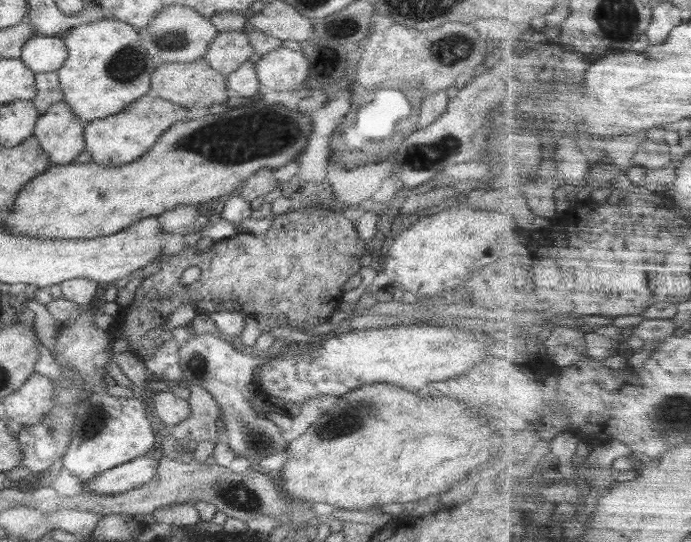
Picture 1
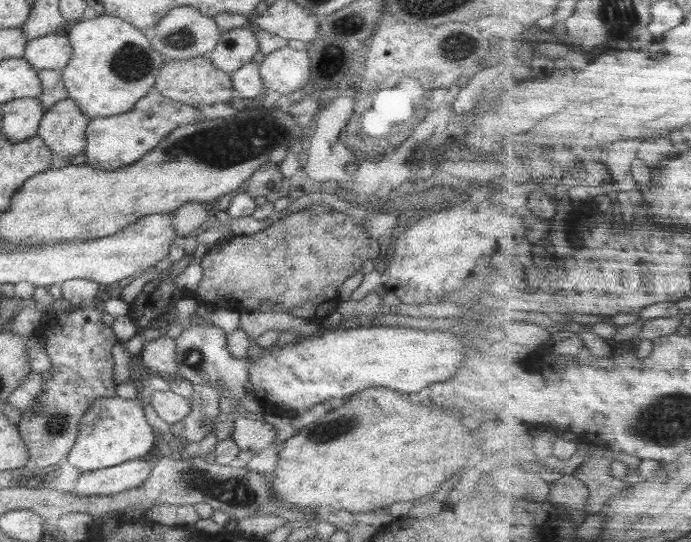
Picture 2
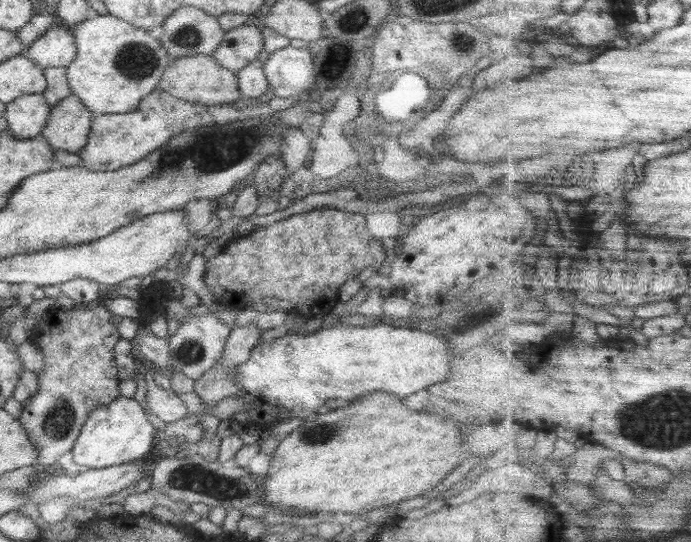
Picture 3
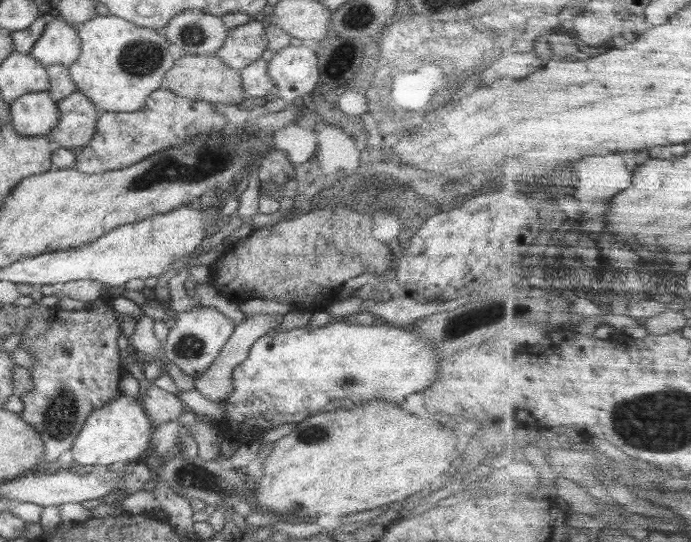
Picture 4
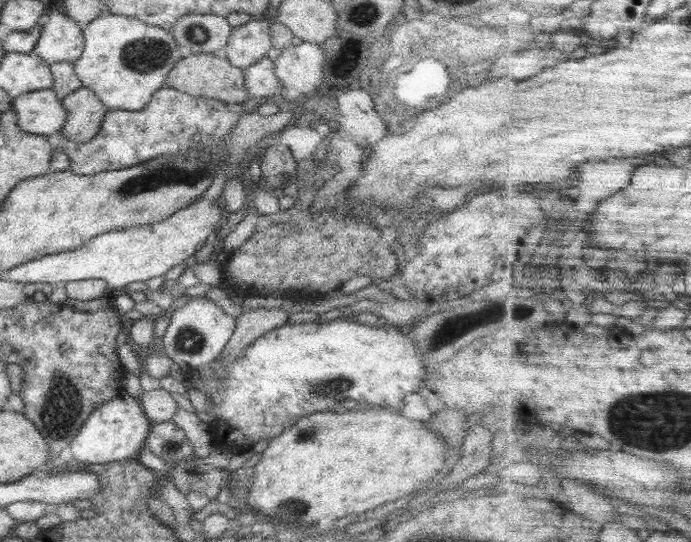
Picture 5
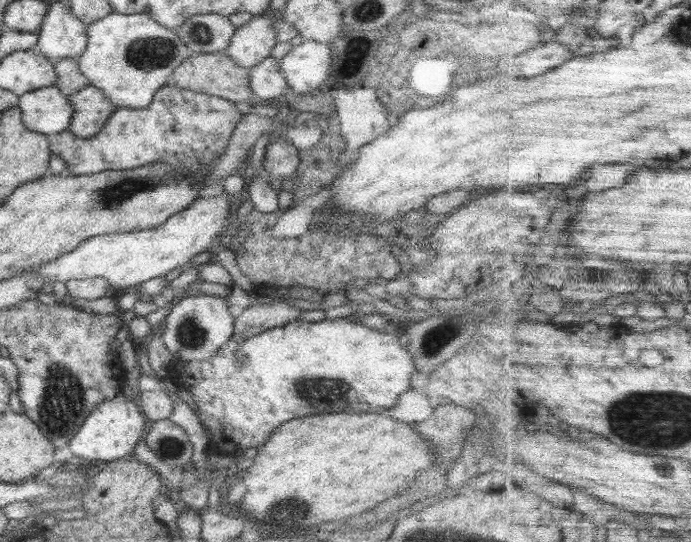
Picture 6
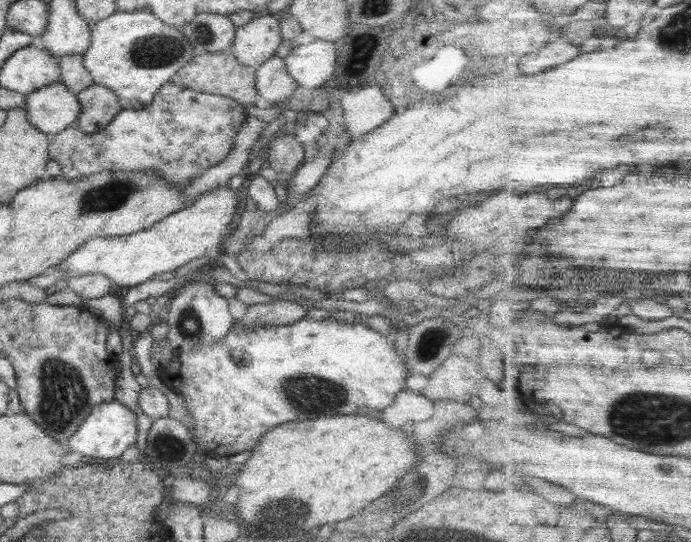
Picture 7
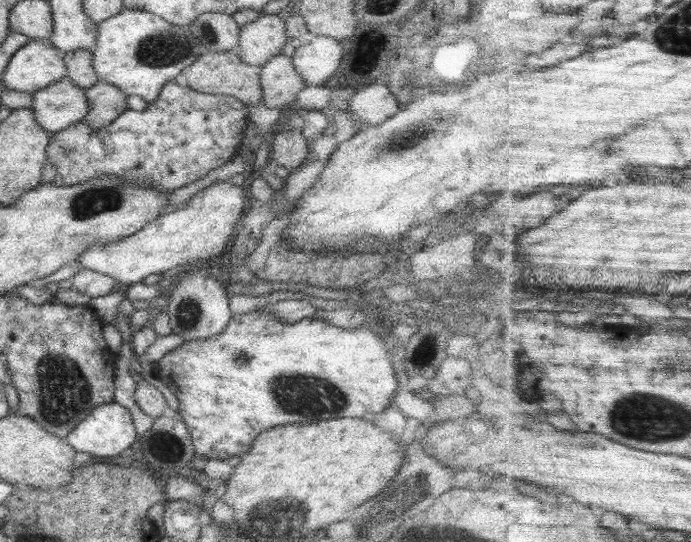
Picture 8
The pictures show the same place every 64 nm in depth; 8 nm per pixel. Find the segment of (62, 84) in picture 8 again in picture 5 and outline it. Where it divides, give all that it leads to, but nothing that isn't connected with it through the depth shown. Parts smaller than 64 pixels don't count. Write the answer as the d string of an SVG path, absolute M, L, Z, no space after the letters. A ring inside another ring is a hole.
M51 89L26 92L13 100L18 126L31 135L49 137L60 133L66 122L67 112L61 100Z

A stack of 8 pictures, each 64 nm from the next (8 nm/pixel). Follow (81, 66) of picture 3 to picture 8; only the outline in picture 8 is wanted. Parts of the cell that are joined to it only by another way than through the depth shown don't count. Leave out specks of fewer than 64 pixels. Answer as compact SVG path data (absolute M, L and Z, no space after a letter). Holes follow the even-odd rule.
M124 8L96 26L95 46L94 51L91 52L92 68L99 76L99 80L102 79L110 86L114 86L126 98L140 96L147 103L152 103L158 99L166 82L174 81L185 67L192 65L206 51L202 44L198 44L198 40L194 40L188 26L174 26L163 20L161 16L142 9Z

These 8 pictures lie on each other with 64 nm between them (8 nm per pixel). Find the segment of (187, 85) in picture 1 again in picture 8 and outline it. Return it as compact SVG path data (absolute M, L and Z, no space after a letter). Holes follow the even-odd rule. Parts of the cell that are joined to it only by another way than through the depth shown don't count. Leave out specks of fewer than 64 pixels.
M206 51L181 74L186 76L188 87L197 92L234 96L246 106L259 105L262 99L260 67L244 64L237 51Z

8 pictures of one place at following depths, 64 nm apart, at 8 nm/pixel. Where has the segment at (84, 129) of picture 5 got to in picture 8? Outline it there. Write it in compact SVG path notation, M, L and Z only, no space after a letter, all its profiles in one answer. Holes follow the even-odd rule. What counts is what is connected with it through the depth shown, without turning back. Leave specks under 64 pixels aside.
M102 79L88 88L84 96L89 109L84 123L94 131L103 129L128 109L126 96Z

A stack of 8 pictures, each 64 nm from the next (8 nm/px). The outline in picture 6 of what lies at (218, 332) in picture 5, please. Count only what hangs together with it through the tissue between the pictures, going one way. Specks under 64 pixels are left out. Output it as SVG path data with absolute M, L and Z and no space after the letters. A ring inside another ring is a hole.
M189 295L173 305L171 311L164 319L165 326L161 335L164 346L176 359L206 360L234 336L235 318L231 316L229 304L222 297Z

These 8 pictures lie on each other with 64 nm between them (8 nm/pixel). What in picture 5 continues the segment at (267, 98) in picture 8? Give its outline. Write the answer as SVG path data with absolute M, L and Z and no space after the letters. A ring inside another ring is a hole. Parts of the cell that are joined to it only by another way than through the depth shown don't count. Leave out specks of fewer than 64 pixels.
M262 58L244 70L245 88L250 97L272 98L282 92L281 82L274 73L273 61Z

